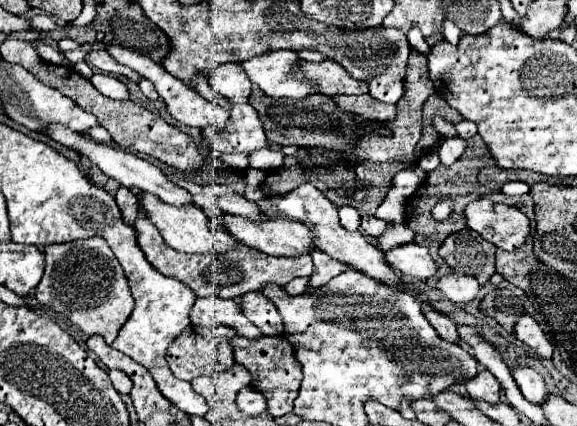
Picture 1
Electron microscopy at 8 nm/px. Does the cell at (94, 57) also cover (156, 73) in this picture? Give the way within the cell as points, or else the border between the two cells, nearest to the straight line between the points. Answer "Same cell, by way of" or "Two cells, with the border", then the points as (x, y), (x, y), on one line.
Two cells, with the border (94, 47), (105, 50), (119, 64), (132, 68), (142, 78)

